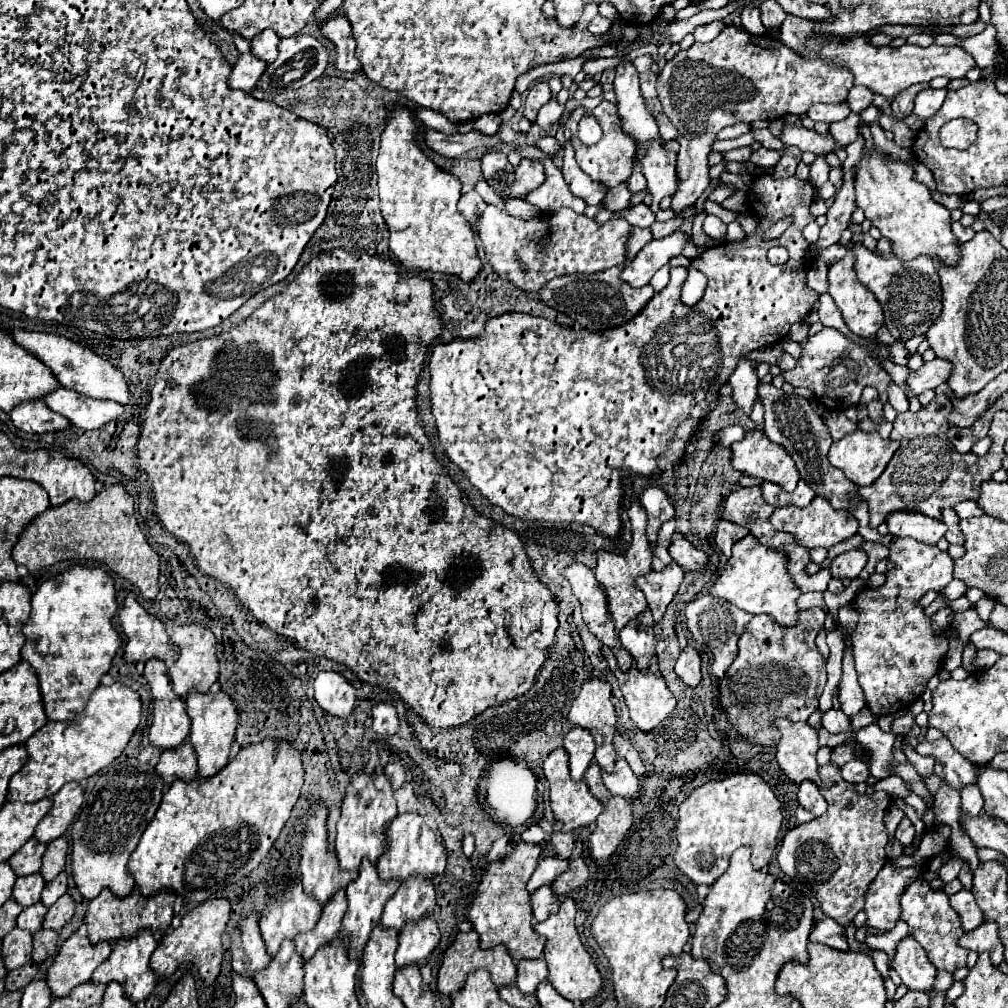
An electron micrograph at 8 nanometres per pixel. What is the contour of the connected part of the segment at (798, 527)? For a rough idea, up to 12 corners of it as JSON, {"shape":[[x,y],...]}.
{"shape":[[825,497],[777,507],[771,525],[799,545],[825,547],[857,533],[857,519]]}

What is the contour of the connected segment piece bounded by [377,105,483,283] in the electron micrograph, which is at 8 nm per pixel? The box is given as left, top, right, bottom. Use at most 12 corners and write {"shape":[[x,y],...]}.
{"shape":[[395,105],[377,157],[389,251],[407,271],[483,269],[461,183]]}

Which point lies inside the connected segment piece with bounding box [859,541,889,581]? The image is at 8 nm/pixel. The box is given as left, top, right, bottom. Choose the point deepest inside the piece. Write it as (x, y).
(875, 551)

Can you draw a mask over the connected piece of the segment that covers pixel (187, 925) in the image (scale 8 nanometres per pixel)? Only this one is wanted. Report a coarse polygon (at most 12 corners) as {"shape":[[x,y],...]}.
{"shape":[[211,899],[161,939],[149,963],[167,979],[193,963],[207,985],[219,975],[227,899]]}

